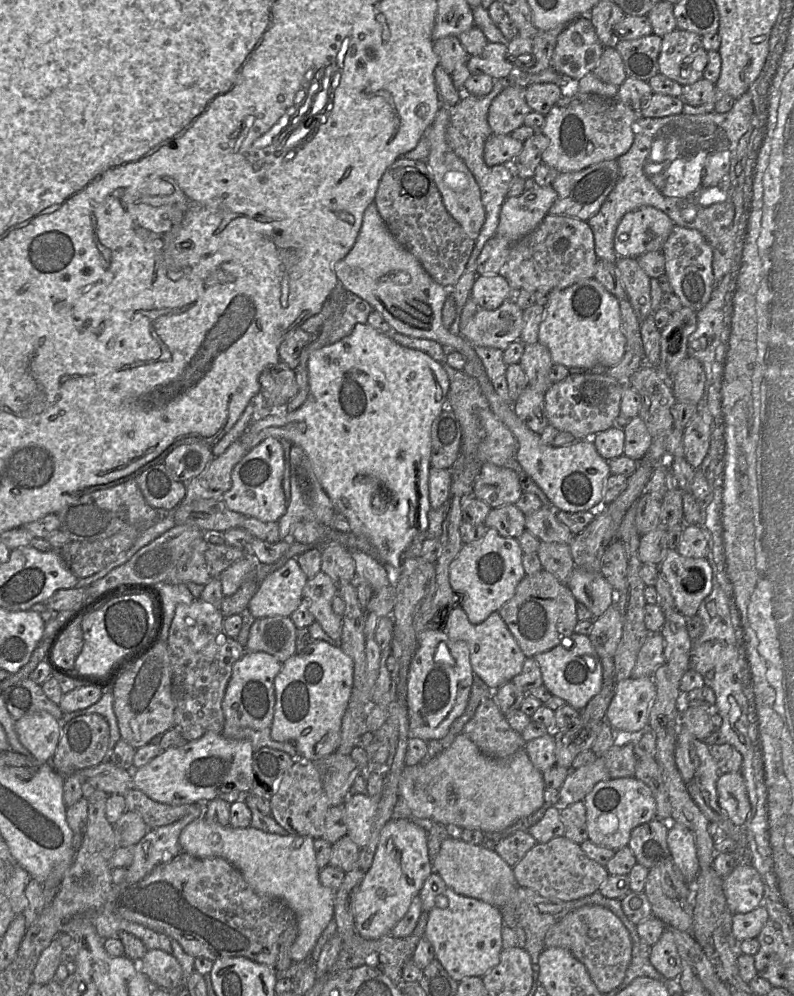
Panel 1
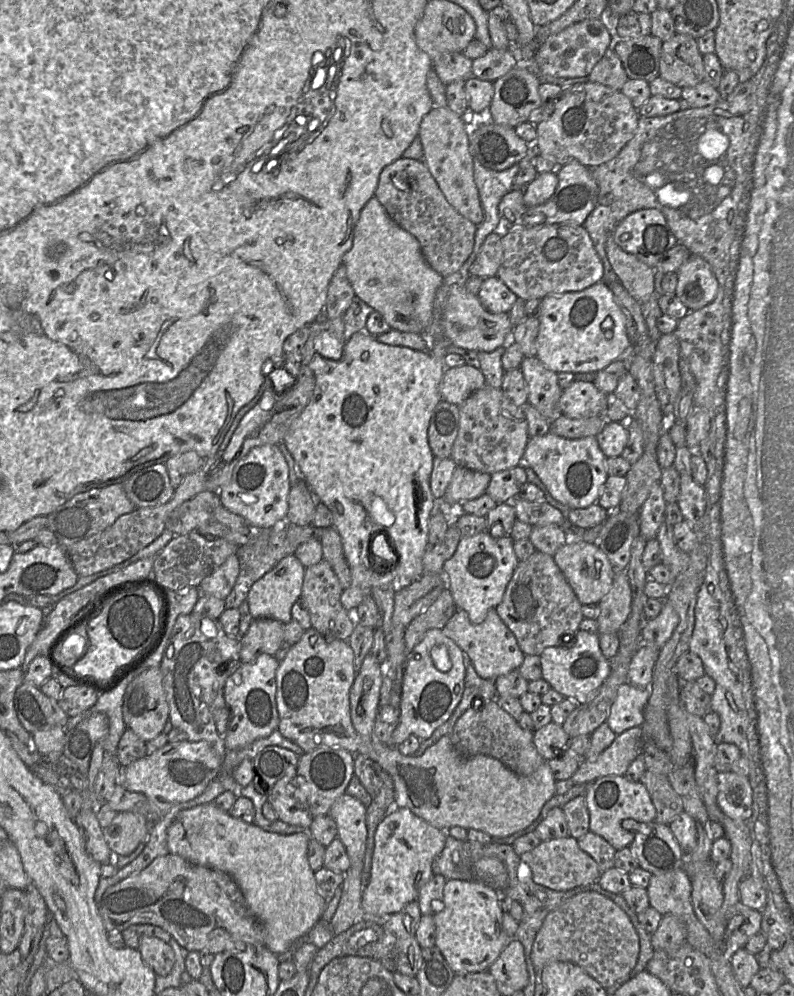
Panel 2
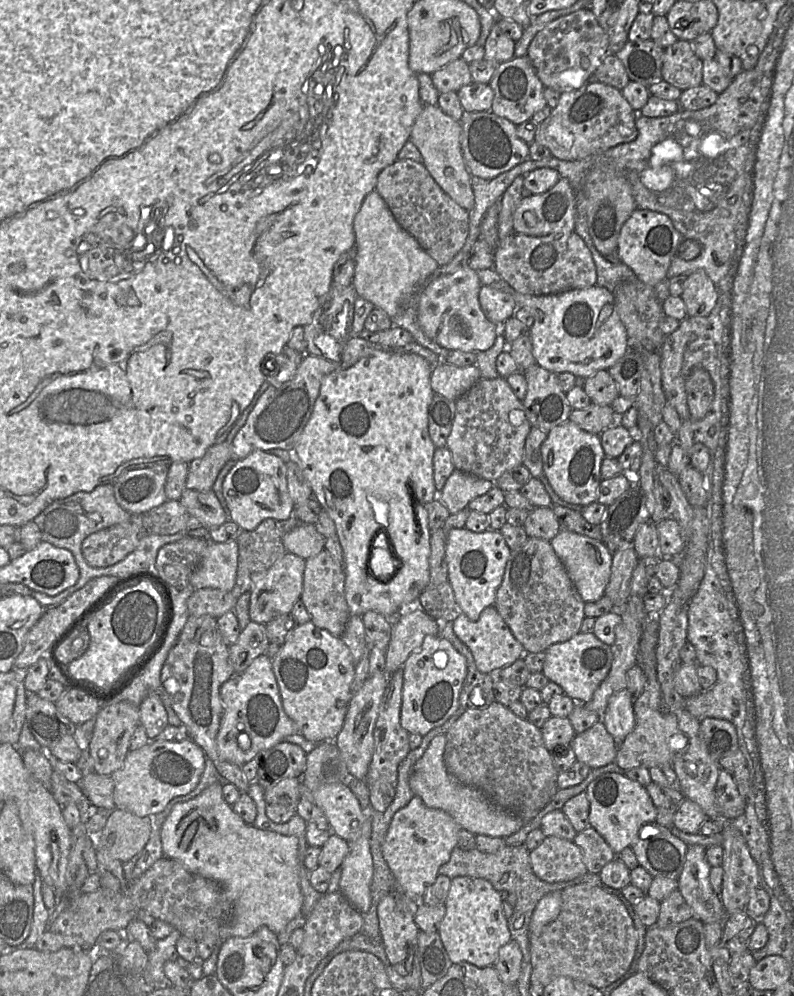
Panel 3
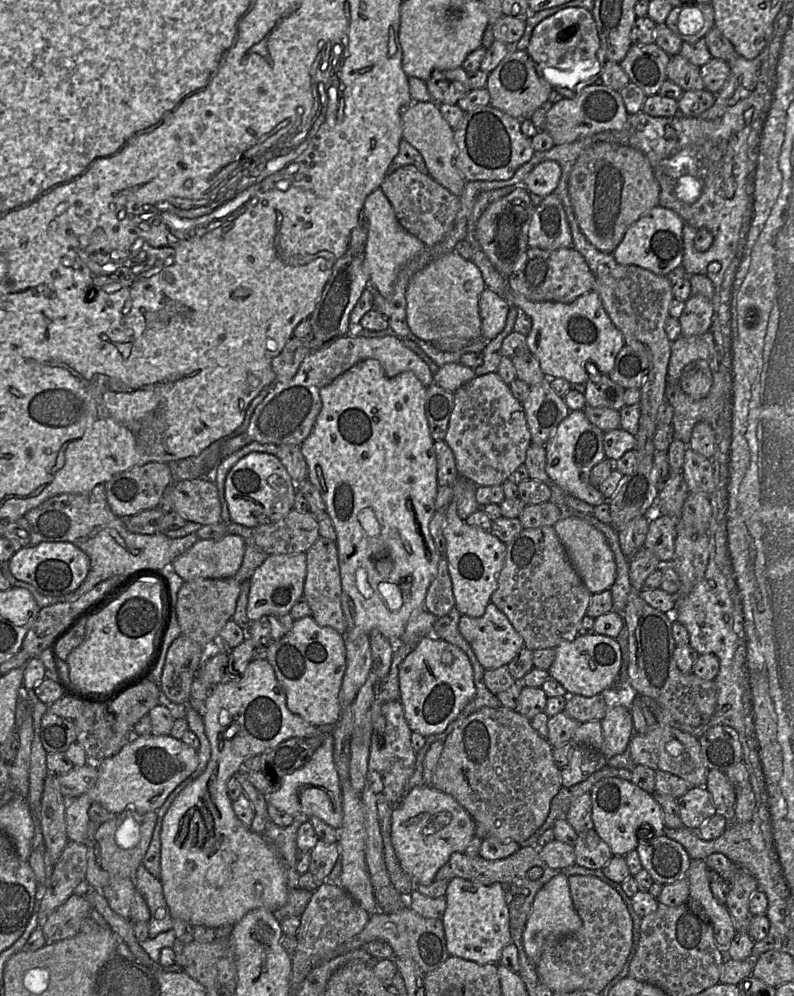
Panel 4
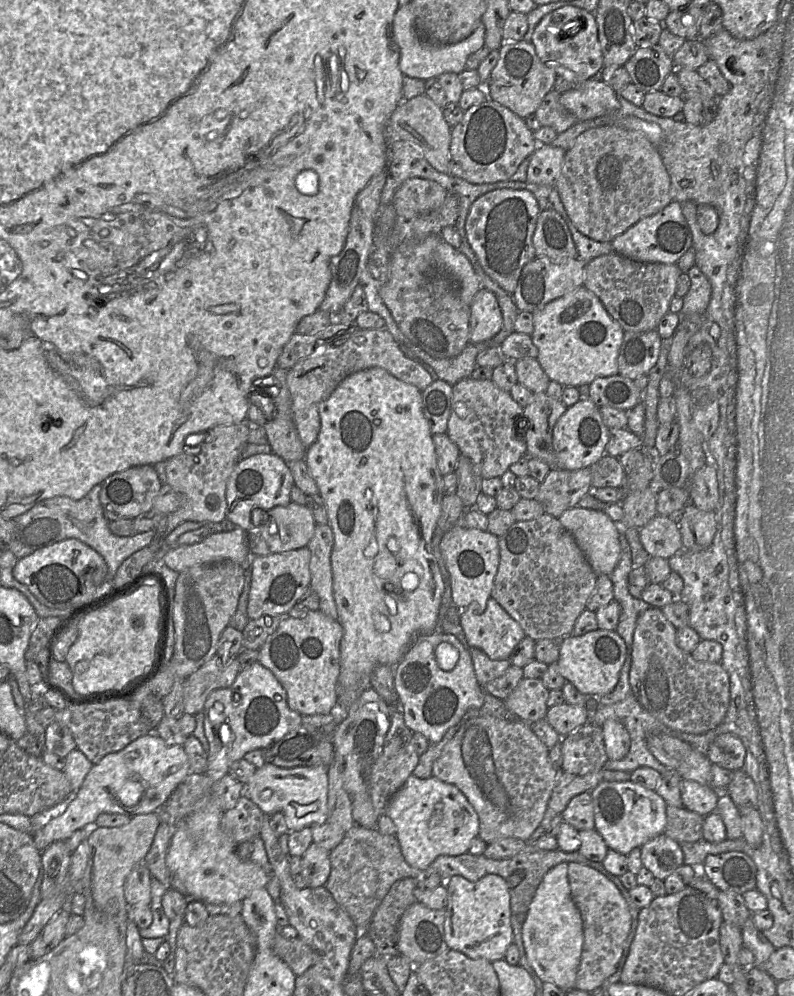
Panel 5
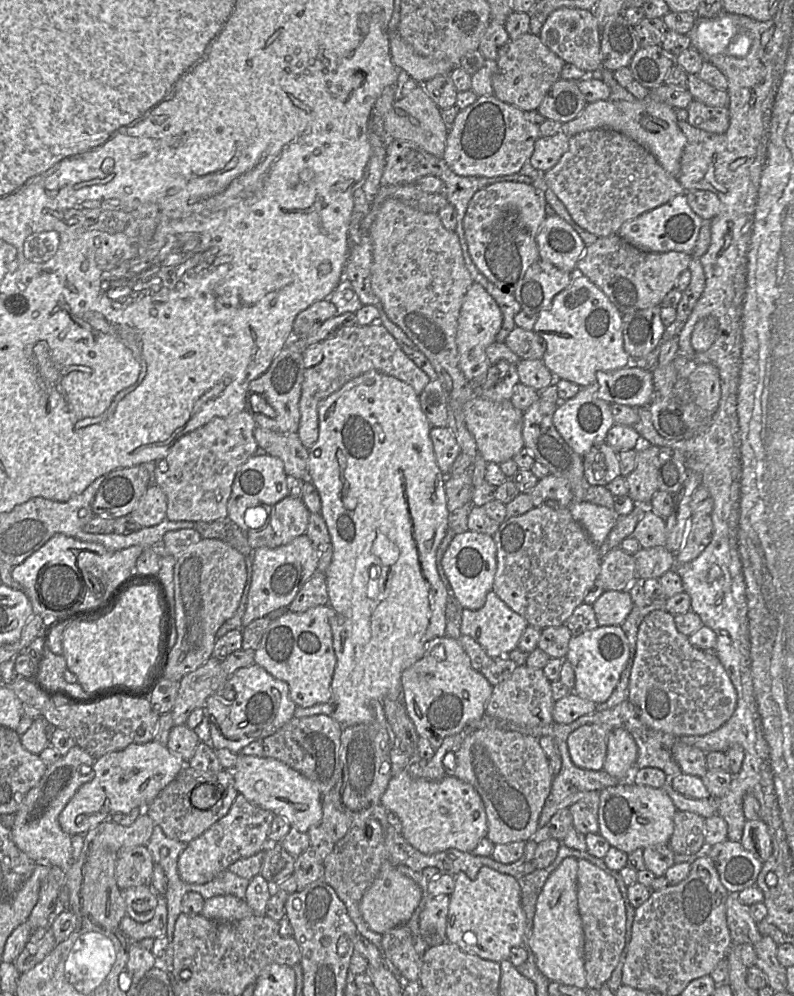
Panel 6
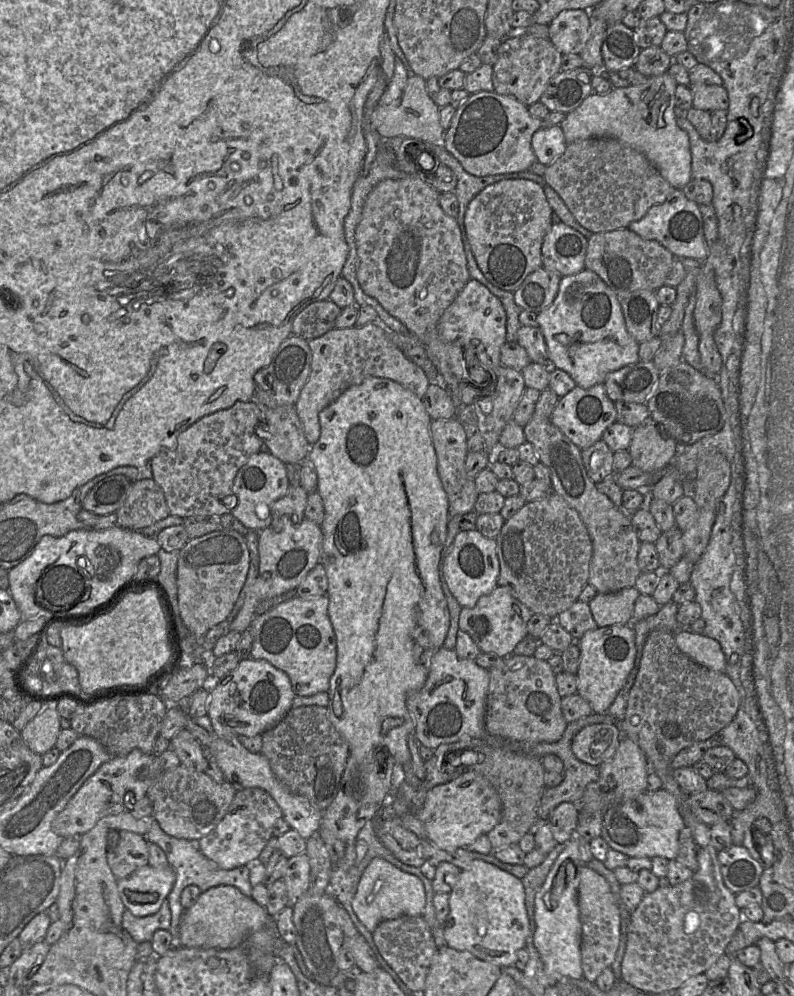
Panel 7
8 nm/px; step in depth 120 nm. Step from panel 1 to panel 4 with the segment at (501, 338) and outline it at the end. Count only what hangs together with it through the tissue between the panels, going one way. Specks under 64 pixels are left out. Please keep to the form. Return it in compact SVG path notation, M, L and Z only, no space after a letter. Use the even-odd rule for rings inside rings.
M457 252L442 255L412 276L406 290L407 323L426 342L444 338L482 338L479 298L485 289L481 271Z

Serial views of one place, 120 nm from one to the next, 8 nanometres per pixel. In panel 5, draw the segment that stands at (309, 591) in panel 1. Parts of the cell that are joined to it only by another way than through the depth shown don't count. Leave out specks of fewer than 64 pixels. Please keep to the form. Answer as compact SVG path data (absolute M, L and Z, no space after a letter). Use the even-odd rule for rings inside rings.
M316 525L314 535L308 543L310 550L310 589L319 597L319 610L337 620L338 612L333 591L331 554L334 535L331 527Z

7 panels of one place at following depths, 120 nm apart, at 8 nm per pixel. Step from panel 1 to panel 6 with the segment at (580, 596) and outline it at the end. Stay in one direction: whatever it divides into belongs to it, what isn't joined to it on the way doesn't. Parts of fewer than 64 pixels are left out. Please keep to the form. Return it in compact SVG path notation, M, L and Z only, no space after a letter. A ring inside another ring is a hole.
M586 501L571 503L567 508L597 546L605 542L619 516L613 509Z

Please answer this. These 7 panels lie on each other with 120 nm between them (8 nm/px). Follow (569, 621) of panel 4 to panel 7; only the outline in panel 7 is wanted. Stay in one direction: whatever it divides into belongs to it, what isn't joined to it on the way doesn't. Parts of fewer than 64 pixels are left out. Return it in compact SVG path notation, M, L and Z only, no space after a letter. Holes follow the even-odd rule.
M553 492L544 499L527 502L505 521L496 542L500 567L497 585L507 587L510 594L527 606L532 613L557 619L560 613L578 601L589 579L592 541L578 512L560 495Z

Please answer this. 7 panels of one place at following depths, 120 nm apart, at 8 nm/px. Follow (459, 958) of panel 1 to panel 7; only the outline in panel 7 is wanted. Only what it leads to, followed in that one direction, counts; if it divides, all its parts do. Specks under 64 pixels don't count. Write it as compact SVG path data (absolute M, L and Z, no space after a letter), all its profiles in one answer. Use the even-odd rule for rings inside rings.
M475 860L461 870L458 882L450 892L449 914L444 922L446 945L468 951L496 966L513 966L517 951L526 946L529 935L521 879L483 860Z

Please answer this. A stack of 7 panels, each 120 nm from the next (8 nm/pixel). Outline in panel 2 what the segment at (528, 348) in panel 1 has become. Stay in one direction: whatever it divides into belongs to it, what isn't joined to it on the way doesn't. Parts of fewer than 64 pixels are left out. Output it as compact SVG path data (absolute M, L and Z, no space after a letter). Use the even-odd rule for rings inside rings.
M536 356L524 357L519 366L528 387L528 403L534 406L548 423L560 416L562 390L557 373L548 369Z

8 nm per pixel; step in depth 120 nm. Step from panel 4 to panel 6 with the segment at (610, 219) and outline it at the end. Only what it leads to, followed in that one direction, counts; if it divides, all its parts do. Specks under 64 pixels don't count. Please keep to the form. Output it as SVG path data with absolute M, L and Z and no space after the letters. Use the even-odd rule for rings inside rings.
M610 129L588 130L570 137L567 152L543 177L578 226L598 237L617 234L625 222L685 192L677 177L666 172L649 151Z

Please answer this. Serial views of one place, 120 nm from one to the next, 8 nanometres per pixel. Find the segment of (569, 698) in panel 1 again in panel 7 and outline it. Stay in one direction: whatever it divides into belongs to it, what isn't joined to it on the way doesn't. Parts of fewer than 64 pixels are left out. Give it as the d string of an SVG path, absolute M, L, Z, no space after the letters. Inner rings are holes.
M632 625L598 627L575 640L580 649L577 671L577 693L591 706L594 713L607 713L634 666L636 648Z

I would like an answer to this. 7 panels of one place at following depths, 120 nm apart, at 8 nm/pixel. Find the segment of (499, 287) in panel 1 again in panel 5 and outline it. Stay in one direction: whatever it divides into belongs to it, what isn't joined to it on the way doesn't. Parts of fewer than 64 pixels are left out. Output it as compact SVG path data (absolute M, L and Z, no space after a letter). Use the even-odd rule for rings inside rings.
M481 288L470 305L470 343L490 340L502 327L502 313L492 292Z

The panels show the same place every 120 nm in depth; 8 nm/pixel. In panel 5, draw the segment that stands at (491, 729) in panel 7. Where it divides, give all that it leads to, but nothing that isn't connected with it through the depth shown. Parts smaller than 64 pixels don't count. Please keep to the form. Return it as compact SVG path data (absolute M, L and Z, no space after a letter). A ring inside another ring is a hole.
M522 678L503 702L523 721L534 723L546 719L549 691L541 679Z

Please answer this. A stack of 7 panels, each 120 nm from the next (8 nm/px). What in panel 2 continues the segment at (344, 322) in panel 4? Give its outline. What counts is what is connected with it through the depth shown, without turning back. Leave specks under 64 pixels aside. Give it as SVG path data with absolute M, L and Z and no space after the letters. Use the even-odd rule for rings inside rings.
M322 316L310 325L310 335L303 350L301 367L308 367L315 355L339 360L344 353L346 339L343 317L326 319Z

